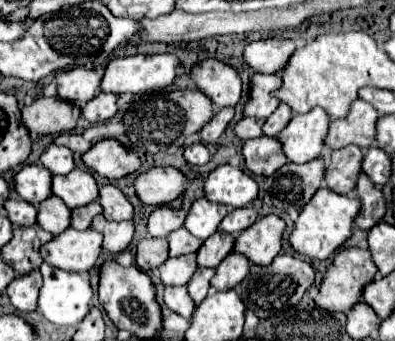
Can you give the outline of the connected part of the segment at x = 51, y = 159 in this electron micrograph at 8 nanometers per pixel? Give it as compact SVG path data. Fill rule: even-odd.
M51 143L51 145L43 151L41 163L43 163L53 175L67 175L67 173L75 167L73 151L67 149L67 147L59 147L59 145L55 145L55 143Z

